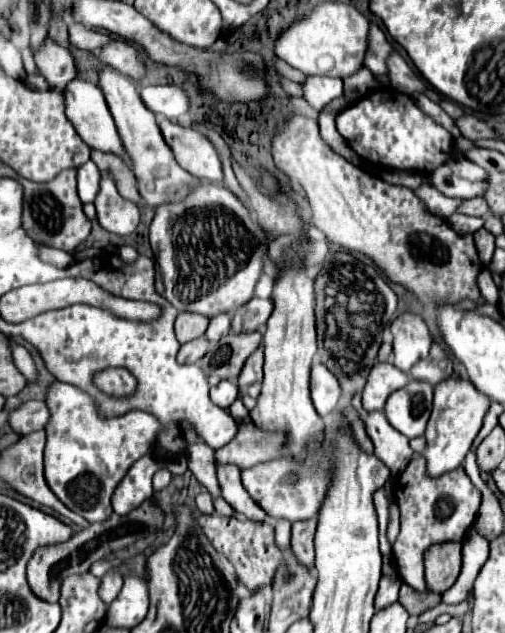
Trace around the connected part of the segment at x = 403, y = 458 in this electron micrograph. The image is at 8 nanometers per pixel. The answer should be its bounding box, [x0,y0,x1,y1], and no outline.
[353,395,413,475]

